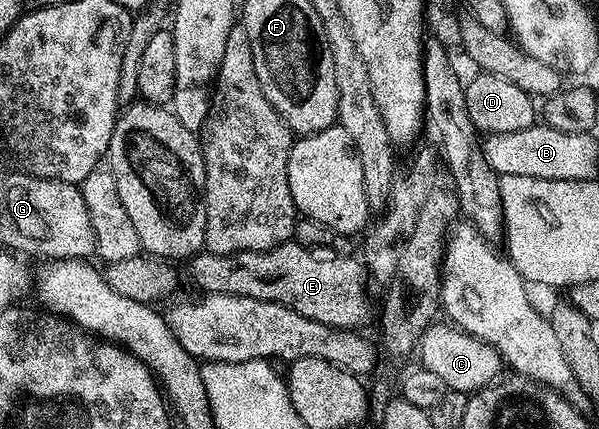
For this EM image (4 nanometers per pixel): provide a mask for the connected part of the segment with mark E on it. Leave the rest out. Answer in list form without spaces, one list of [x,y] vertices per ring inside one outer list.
[[[289,239],[273,249],[247,249],[241,253],[201,251],[191,258],[192,277],[204,293],[229,293],[259,301],[288,305],[334,329],[356,327],[368,313],[368,289],[364,286],[366,269],[348,255],[319,257],[315,248],[298,245]]]

